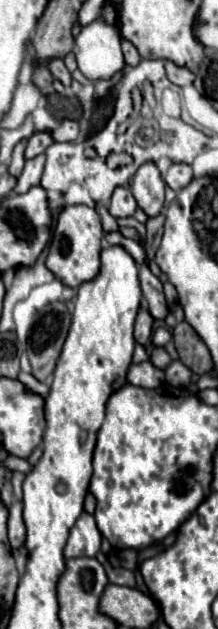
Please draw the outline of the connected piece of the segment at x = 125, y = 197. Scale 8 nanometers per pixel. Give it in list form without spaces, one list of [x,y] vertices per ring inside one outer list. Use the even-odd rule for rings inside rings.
[[[120,186],[120,188],[114,190],[114,194],[112,194],[112,204],[110,204],[110,208],[108,208],[114,218],[134,216],[136,208],[138,208],[138,204],[136,204],[136,200],[134,200],[134,196],[132,196],[130,186]]]

